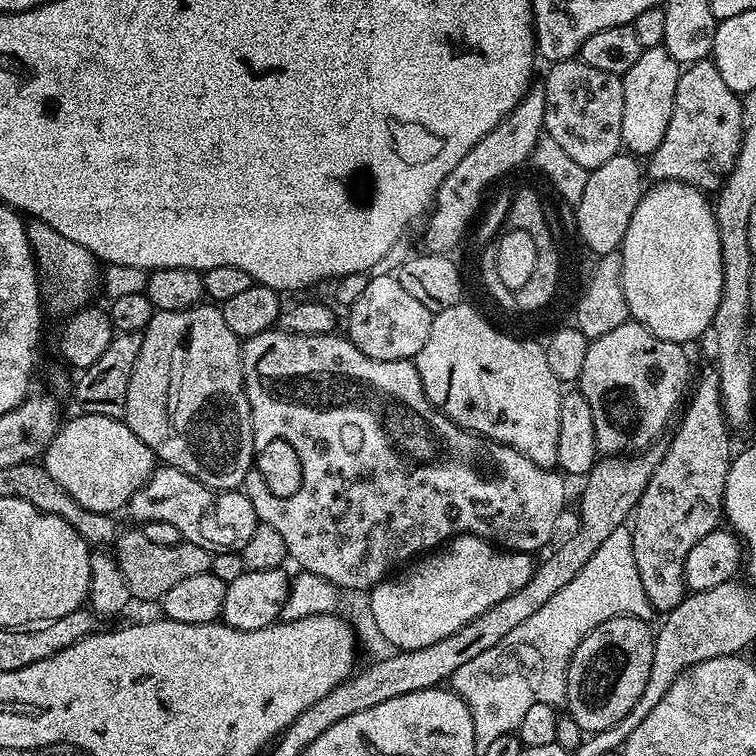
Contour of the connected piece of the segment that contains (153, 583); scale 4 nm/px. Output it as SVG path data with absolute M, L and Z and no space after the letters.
M143 531L124 532L116 540L114 559L120 568L122 578L128 587L128 595L133 601L156 600L163 601L166 590L172 589L177 582L185 578L194 578L194 574L209 571L212 566L213 553L202 546L194 546L181 542L174 546L158 546L158 542L150 542Z

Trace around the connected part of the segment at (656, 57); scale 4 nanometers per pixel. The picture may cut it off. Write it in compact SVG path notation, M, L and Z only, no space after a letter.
M661 46L645 48L638 62L634 62L634 66L630 66L630 70L624 73L620 143L629 153L640 158L647 158L663 142L666 126L670 126L670 114L674 110L674 94L681 71L681 65Z

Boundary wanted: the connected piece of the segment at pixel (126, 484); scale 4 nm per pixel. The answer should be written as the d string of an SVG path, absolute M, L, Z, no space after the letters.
M84 412L79 414L73 420L65 419L56 429L56 437L48 443L48 448L44 451L42 463L44 469L86 510L94 514L116 514L116 511L123 509L128 501L144 483L151 478L158 461L152 455L152 451L130 430L130 426L125 424L123 419L114 416L103 416L102 414L90 414Z

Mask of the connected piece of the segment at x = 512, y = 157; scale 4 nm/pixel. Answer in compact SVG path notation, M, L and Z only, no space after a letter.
M540 86L529 87L528 92L510 114L490 130L475 146L446 174L446 178L438 186L436 198L430 208L428 220L428 248L432 254L448 254L452 247L464 236L468 223L476 216L480 208L480 199L484 191L495 182L499 176L512 172L523 160L527 161L532 155L534 146L544 132L544 90Z

